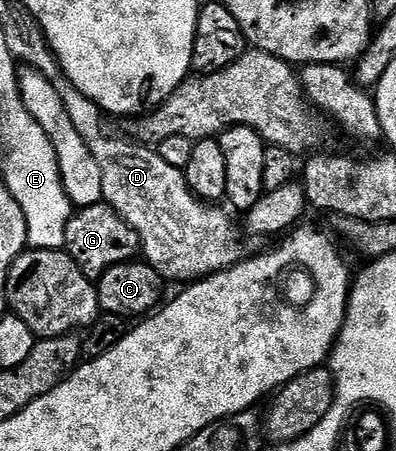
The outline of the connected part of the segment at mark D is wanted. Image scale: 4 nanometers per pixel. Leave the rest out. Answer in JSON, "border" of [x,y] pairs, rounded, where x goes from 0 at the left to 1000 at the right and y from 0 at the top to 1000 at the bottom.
{"border":[[[283,315],[273,324],[273,341],[283,350],[268,350],[268,346],[253,350],[253,370],[258,373],[258,426],[263,428],[260,446],[270,450],[270,455],[290,461],[308,479],[308,488],[318,488],[318,497],[328,497],[328,506],[338,506],[338,514],[354,525],[354,554],[376,590],[384,590],[419,621],[434,623],[437,616],[444,625],[465,625],[455,630],[475,630],[487,621],[520,616],[528,608],[551,608],[561,599],[576,599],[586,590],[598,590],[598,585],[616,579],[619,572],[634,572],[649,561],[652,548],[646,548],[641,539],[614,537],[614,532],[606,530],[606,519],[596,512],[593,497],[576,486],[578,468],[573,463],[566,463],[568,468],[553,466],[553,461],[545,459],[553,455],[528,452],[523,446],[497,439],[495,432],[477,421],[475,397],[467,379],[457,375],[457,370],[452,377],[439,361],[422,359],[409,344],[391,341],[391,337],[384,335],[391,330],[376,328],[371,322],[331,322],[333,324],[321,324],[313,315]]]}

